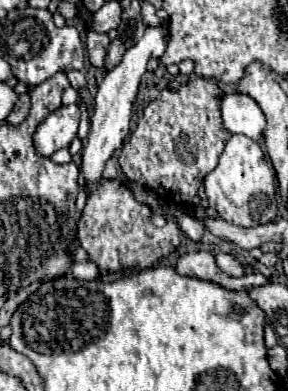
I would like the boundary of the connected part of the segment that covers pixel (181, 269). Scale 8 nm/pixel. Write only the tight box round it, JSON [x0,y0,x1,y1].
[176,251,269,291]

